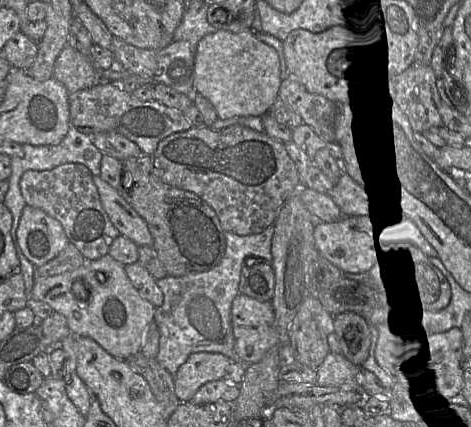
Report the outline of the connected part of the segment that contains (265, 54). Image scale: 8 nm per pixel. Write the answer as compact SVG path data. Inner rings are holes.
M217 30L203 36L196 45L194 55L194 91L208 99L219 119L235 116L263 116L279 97L282 83L277 51L259 40L253 30L229 32Z

